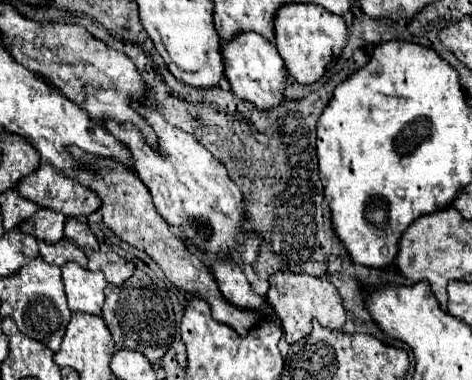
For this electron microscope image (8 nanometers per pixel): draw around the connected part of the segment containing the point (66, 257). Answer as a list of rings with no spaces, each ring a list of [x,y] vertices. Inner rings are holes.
[[[62,239],[54,245],[46,245],[46,241],[40,241],[40,255],[46,263],[58,265],[58,267],[62,267],[68,261],[76,261],[82,267],[86,267],[86,263],[88,263],[84,251],[78,249],[72,241],[66,241],[66,239]]]

